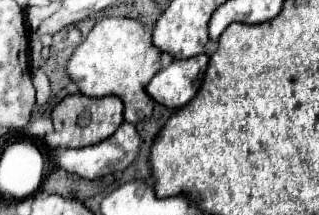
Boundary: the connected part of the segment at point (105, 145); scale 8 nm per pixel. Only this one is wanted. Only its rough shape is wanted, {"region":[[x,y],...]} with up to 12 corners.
{"region":[[123,122],[107,140],[55,150],[69,174],[97,180],[123,172],[137,156],[141,138]]}

